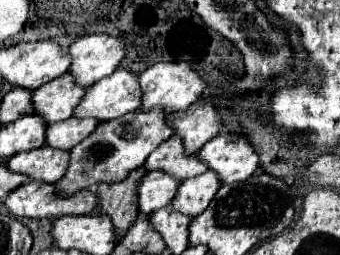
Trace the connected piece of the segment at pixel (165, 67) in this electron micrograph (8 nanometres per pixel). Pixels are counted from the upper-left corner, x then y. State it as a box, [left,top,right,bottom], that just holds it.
[140,63,206,113]

